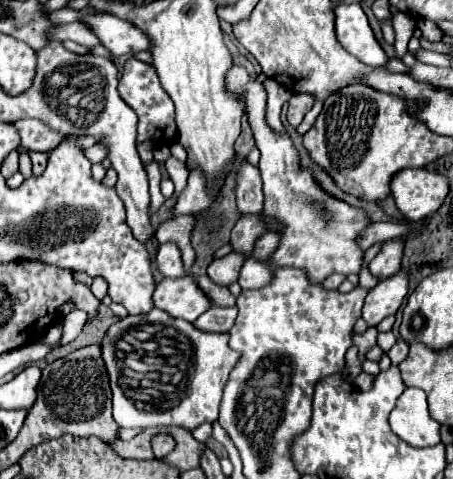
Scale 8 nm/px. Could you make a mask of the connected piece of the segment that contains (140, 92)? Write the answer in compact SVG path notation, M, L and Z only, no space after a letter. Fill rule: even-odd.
M127 60L123 76L119 80L119 94L135 110L135 114L139 116L137 144L141 144L145 140L151 140L157 146L163 146L163 144L167 146L175 140L177 128L175 128L175 112L171 108L171 98L161 88L153 66L145 64L145 62L139 62L139 60Z

